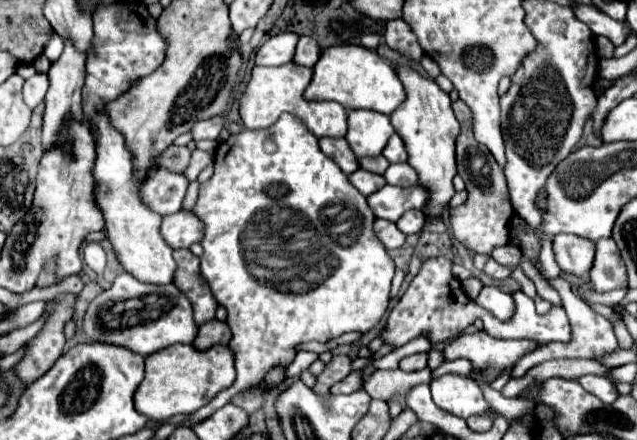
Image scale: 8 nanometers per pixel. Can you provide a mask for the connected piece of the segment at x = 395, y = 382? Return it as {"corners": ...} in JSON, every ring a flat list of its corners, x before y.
{"corners":[[394,368,394,370,374,370,372,376,364,382,364,390,378,400,390,400,392,396,400,394,400,402,402,408,406,408,406,392,422,382,432,382,432,370,430,368,422,368,416,372,406,372,402,368]]}

